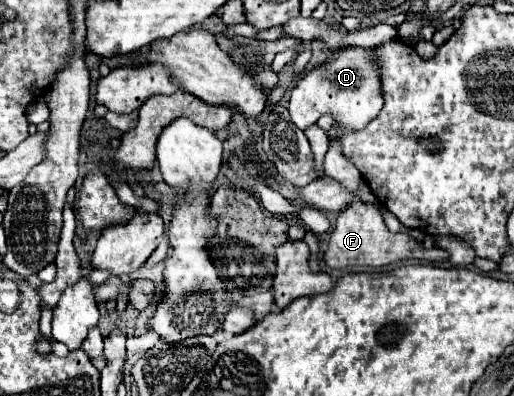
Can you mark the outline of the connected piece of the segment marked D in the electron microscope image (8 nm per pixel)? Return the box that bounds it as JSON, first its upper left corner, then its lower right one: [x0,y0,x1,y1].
[292,46,384,190]

